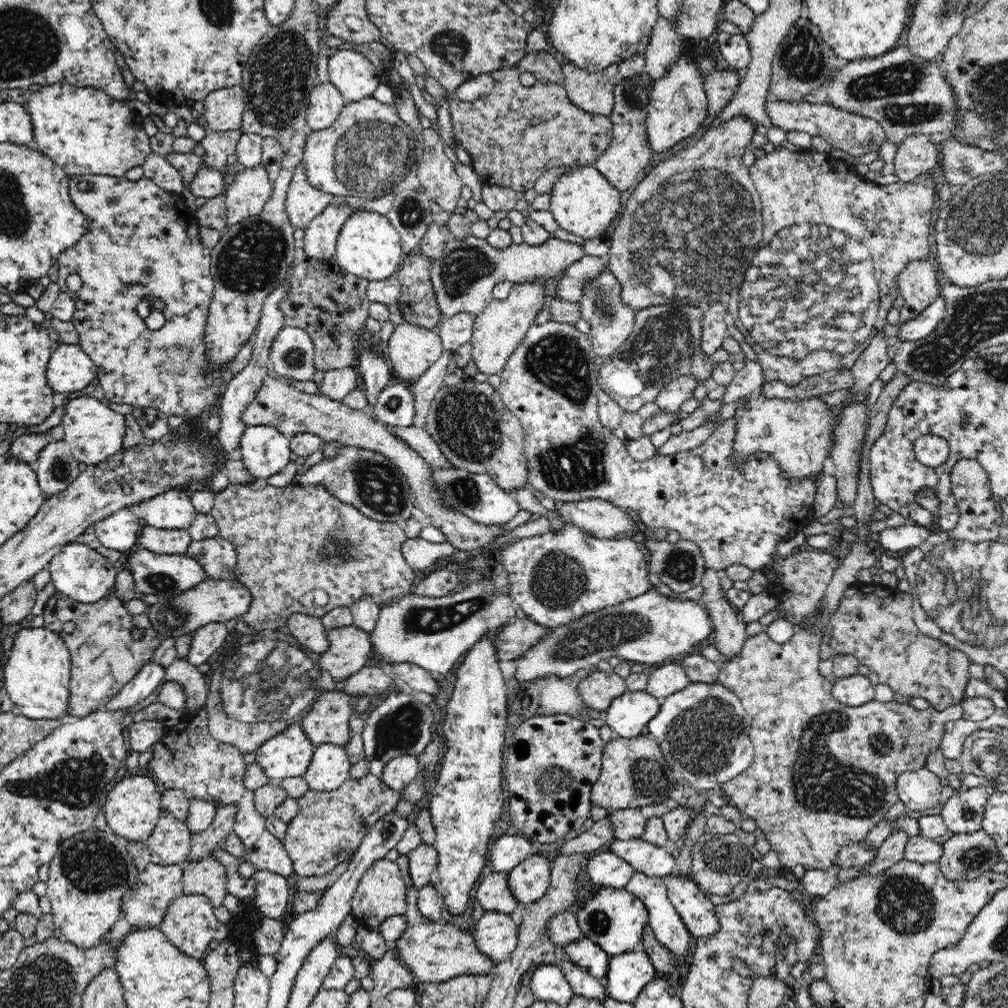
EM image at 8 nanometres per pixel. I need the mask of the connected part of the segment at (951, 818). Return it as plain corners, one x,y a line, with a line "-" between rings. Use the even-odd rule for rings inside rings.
978,786
958,792
943,803
941,817
955,833
973,833
983,828
982,819
992,787

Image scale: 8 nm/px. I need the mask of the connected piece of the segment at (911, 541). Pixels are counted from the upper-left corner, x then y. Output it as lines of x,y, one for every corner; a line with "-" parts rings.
908,523
897,527
886,527
879,532
877,542
874,542
876,549
881,551
892,550
900,552
905,548
920,546
932,532
923,526

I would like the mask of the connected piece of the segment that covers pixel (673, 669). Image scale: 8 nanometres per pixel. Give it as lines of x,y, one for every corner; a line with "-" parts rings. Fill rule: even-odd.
676,661
648,668
648,678
646,692
659,700
680,693
693,684
688,673

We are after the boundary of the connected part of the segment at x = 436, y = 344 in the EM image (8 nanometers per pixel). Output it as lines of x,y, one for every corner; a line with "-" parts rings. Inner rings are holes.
404,322
395,326
388,342
383,347
387,361
392,365
395,378
411,384
418,380
445,351
441,337
422,326
414,326

